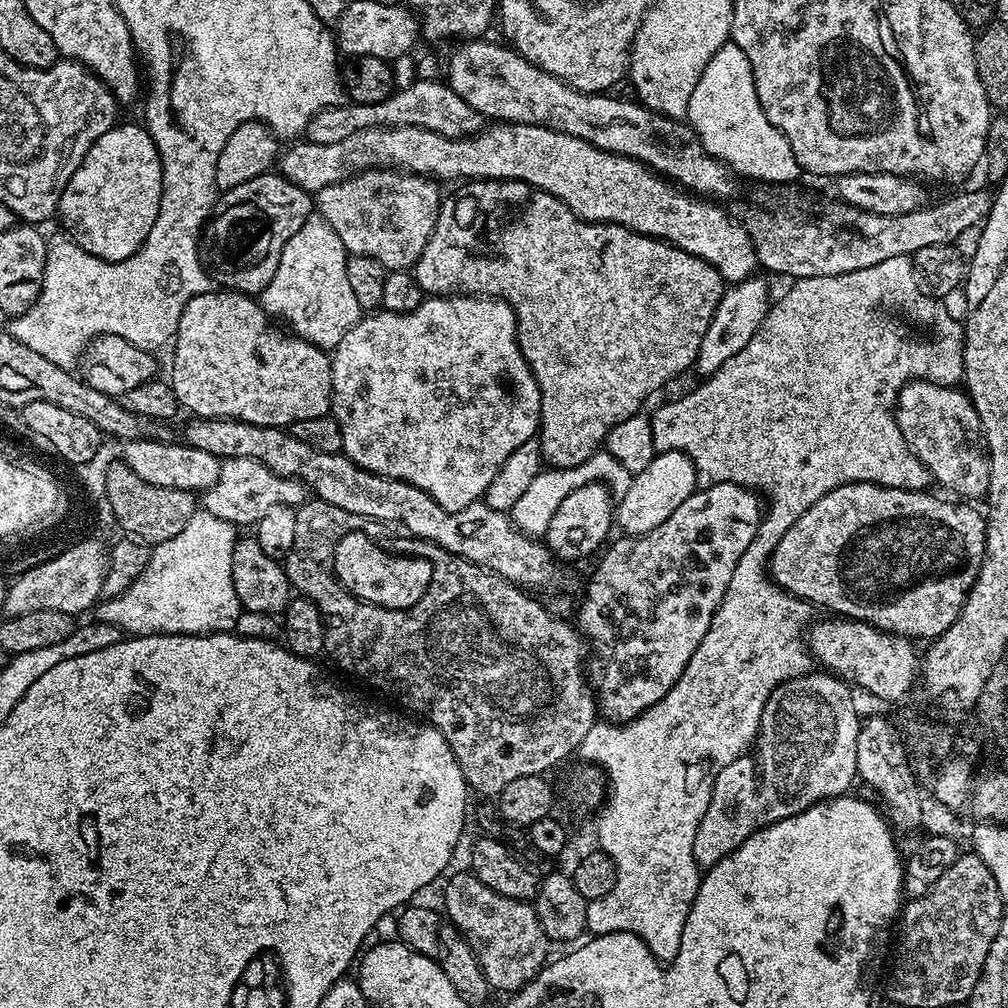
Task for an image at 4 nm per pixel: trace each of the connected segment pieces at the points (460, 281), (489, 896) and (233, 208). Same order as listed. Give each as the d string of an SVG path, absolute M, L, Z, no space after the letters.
M469 179L461 183L457 192L443 197L440 202L440 213L434 226L434 234L430 234L430 242L426 242L426 250L418 258L414 275L418 286L425 294L471 294L473 296L491 296L504 300L511 306L516 315L516 340L520 343L520 352L528 363L528 369L536 379L540 391L540 441L541 457L551 467L576 467L586 462L591 455L603 445L608 431L618 422L637 415L644 404L644 399L651 392L668 384L679 372L684 372L696 363L696 355L702 344L703 336L715 311L719 300L726 289L726 282L710 262L690 254L686 250L669 244L659 238L643 236L640 232L630 230L621 224L596 224L592 220L582 220L575 216L558 198L541 188L532 188L521 180L478 180Z
M469 870L454 874L446 882L444 912L456 923L455 931L470 946L470 950L474 950L474 958L478 958L478 966L488 980L489 989L496 991L497 988L498 991L504 992L503 994L517 992L519 988L530 983L544 969L545 963L549 959L550 941L538 922L535 907L529 901L515 900L490 890L490 886L483 884Z
M269 170L242 186L227 189L214 205L215 215L202 232L202 260L221 289L258 294L274 278L282 250L313 215L313 197L285 176Z

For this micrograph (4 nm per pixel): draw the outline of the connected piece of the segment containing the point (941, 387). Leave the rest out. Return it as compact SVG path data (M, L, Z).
M911 380L896 395L894 411L912 453L928 467L928 473L937 485L945 484L960 498L987 497L988 458L980 431L980 419L967 391L929 380Z

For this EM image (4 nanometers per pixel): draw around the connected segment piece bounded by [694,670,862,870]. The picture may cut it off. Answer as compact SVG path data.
M809 670L804 676L790 678L782 682L766 698L762 718L760 719L760 729L756 732L756 742L754 747L747 754L738 757L734 762L730 762L722 771L715 773L712 782L712 793L710 794L710 806L706 806L706 814L702 814L702 822L698 822L698 830L694 834L694 858L701 869L713 868L726 854L730 854L750 838L750 834L757 832L759 828L770 826L782 818L790 818L802 810L817 804L819 800L832 800L836 796L845 795L852 783L857 783L858 777L856 767L858 766L858 730L862 723L862 716L856 713L856 708L852 705L853 689L845 681L835 674L829 674L824 670Z

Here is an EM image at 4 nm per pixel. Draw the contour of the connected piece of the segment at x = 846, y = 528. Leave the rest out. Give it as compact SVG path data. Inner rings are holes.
M843 484L834 490L830 490L778 542L778 546L772 551L770 561L770 579L779 588L796 596L799 600L806 600L813 606L821 604L829 608L829 613L840 618L851 618L862 620L865 624L872 624L875 628L881 628L883 632L895 632L897 636L917 638L921 636L924 642L931 642L948 629L957 618L960 617L962 606L968 597L968 591L974 586L976 576L980 573L980 564L984 561L984 543L986 542L986 520L976 508L971 508L971 503L956 502L951 504L948 500L939 500L936 496L927 496L924 490L913 490L911 488L883 488L881 484Z

